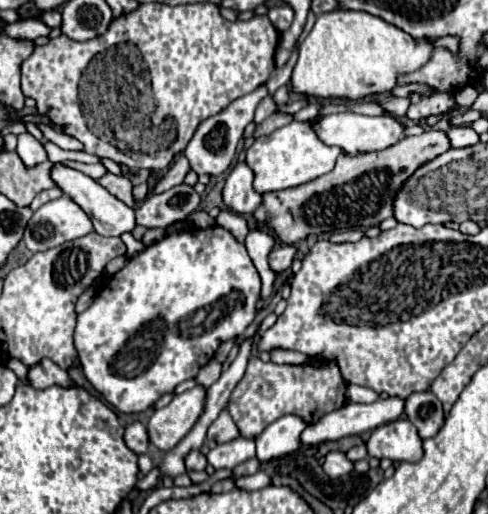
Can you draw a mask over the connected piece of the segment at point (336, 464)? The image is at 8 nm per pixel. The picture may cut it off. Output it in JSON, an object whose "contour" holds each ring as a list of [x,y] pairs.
{"contour":[[[332,451],[332,453],[328,453],[324,457],[322,467],[324,467],[324,471],[326,471],[326,475],[330,479],[338,479],[338,477],[342,477],[342,475],[346,475],[346,473],[350,473],[354,469],[352,461],[348,461],[344,453],[336,453],[336,451]]]}

